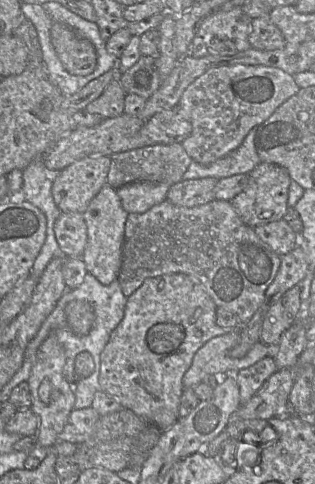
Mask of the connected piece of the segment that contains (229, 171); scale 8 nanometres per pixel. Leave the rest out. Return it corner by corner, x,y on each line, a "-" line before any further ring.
257,127
252,129
241,145
211,164
192,161
183,175
183,180
213,177
222,179
239,174
249,174
261,162
255,147

